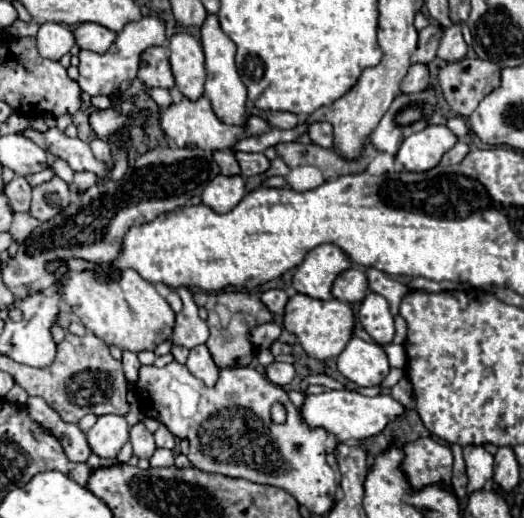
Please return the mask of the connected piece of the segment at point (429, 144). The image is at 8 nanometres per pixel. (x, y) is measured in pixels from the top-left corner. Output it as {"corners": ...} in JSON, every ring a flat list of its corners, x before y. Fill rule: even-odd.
{"corners":[[427,125,401,143,395,155,395,171,429,171,455,143,457,137,445,125]]}

